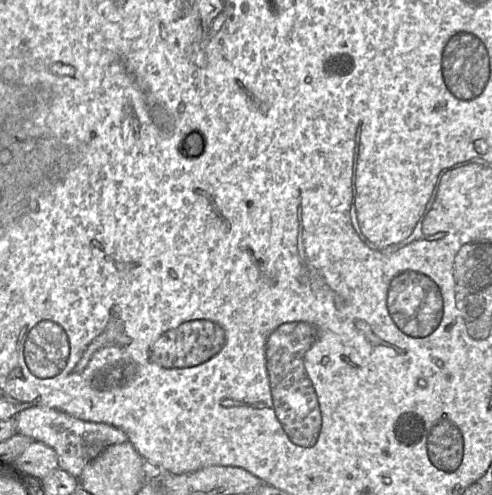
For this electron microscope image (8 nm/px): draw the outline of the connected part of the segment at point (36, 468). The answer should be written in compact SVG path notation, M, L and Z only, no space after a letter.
M33 441L14 460L21 470L41 478L44 478L49 472L58 468L56 452L46 444L36 441Z

